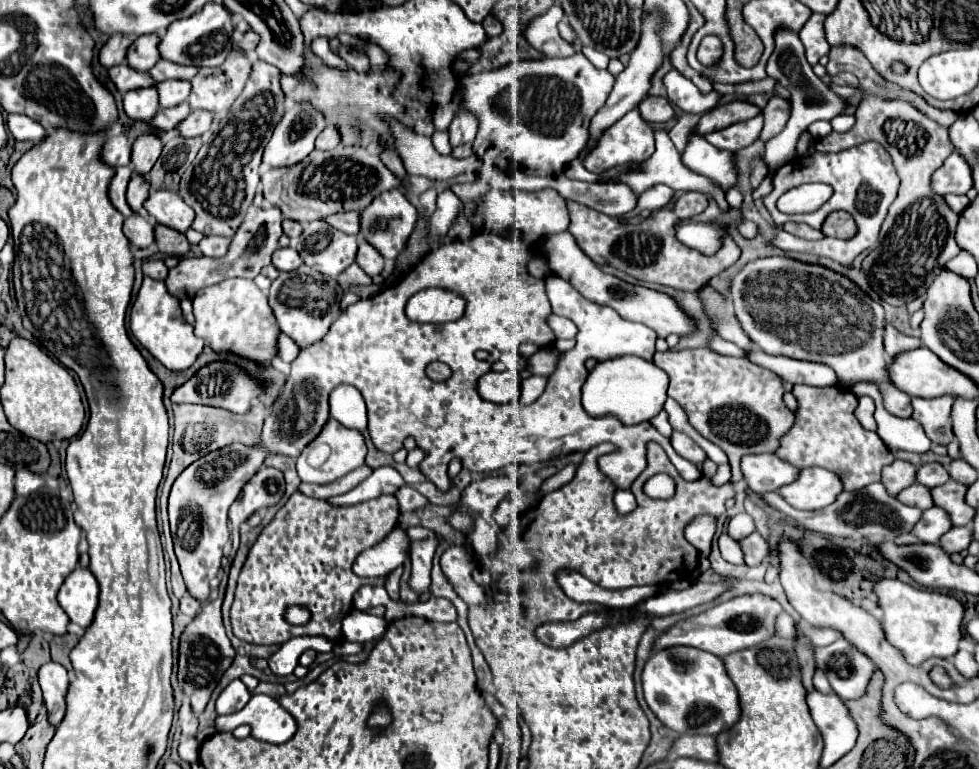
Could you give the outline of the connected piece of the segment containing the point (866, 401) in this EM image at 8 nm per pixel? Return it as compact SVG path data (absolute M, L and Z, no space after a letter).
M860 397L854 415L856 415L856 419L858 419L866 429L876 431L876 423L874 423L872 413L874 413L874 399L870 399L870 397Z

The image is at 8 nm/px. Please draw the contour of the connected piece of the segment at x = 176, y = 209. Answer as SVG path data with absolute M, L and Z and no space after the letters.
M152 191L144 203L144 209L156 217L160 225L186 233L194 221L194 211L174 191Z

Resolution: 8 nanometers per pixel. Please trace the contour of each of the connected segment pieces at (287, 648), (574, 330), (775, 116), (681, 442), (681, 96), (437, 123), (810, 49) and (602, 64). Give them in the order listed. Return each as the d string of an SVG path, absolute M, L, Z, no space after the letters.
M294 637L290 641L286 641L270 659L268 659L268 667L272 669L274 675L286 677L294 671L294 667L298 665L298 657L308 651L322 651L322 653L330 653L334 647L334 643L326 637Z
M550 315L548 323L552 327L552 331L556 333L558 339L574 339L578 335L578 327L574 325L574 321L560 317L560 315Z
M772 95L768 105L764 107L764 129L760 131L760 141L768 141L772 139L774 135L778 135L784 127L786 127L786 121L790 117L790 103L778 95Z
M674 431L672 433L672 447L676 449L676 453L680 455L680 457L684 457L684 459L688 459L690 463L696 463L698 467L706 461L706 453L690 439L690 437L686 437L684 433L678 433L678 431Z
M672 69L672 103L678 105L686 113L702 113L706 109L712 109L718 101L718 93L710 91L708 95L702 95L690 79L686 79L682 73Z
M450 103L443 107L438 107L434 111L433 124L436 130L445 131L448 129L455 114L455 105Z
M812 13L812 17L806 21L806 25L800 31L800 39L806 47L806 59L810 65L816 65L820 57L830 53L830 45L826 41L824 33L824 15Z
M582 47L582 53L598 67L598 69L606 69L608 67L608 55L604 55L604 53L600 53L600 51L596 51L596 49L592 49L592 47Z

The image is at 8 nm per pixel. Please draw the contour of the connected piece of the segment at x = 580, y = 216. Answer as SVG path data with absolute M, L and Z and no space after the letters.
M686 193L676 201L674 209L662 209L652 213L640 225L626 225L614 217L608 217L596 209L590 209L582 203L566 201L570 211L570 227L568 231L574 235L578 247L596 263L596 265L610 265L616 267L640 281L670 285L676 289L700 289L704 287L714 275L724 271L726 267L734 265L740 257L740 247L733 241L729 231L722 238L721 249L714 255L704 255L696 249L690 249L676 241L676 221L680 217L692 217L706 209L708 201L702 193Z

